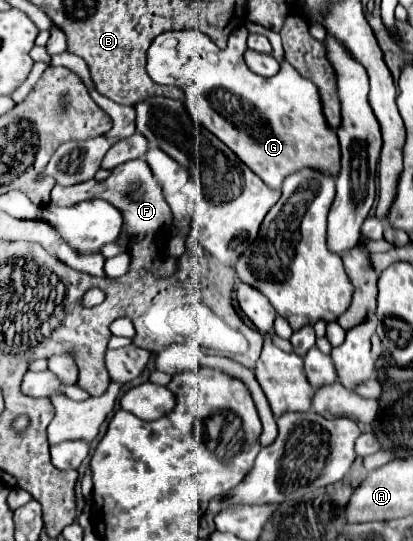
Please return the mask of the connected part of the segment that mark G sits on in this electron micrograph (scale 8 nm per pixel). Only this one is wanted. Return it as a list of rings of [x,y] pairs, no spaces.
[[[242,26],[236,28],[228,39],[224,50],[217,48],[207,34],[201,30],[181,30],[181,32],[163,32],[153,40],[147,52],[147,74],[153,82],[165,86],[177,86],[185,92],[185,108],[191,114],[193,122],[207,128],[215,134],[225,146],[229,146],[241,162],[245,162],[269,188],[281,188],[281,182],[291,172],[297,172],[305,166],[317,168],[331,176],[339,172],[339,140],[335,132],[329,130],[325,116],[321,112],[321,100],[317,86],[311,80],[305,80],[297,70],[283,60],[281,70],[273,78],[261,78],[247,68],[243,53],[247,49],[248,30]]]

